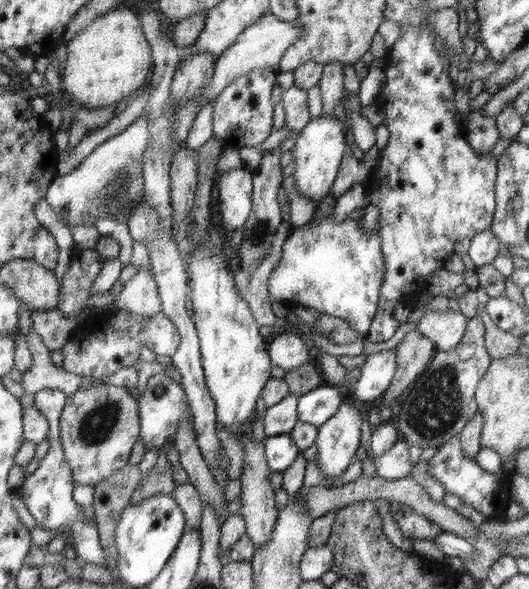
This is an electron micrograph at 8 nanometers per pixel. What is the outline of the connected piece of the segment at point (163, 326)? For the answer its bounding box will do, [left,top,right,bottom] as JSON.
[60,310,181,377]

